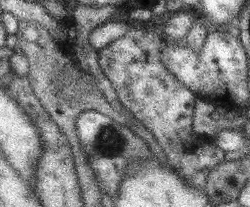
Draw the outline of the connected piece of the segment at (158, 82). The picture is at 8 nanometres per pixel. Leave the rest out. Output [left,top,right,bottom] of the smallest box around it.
[98,27,224,189]

